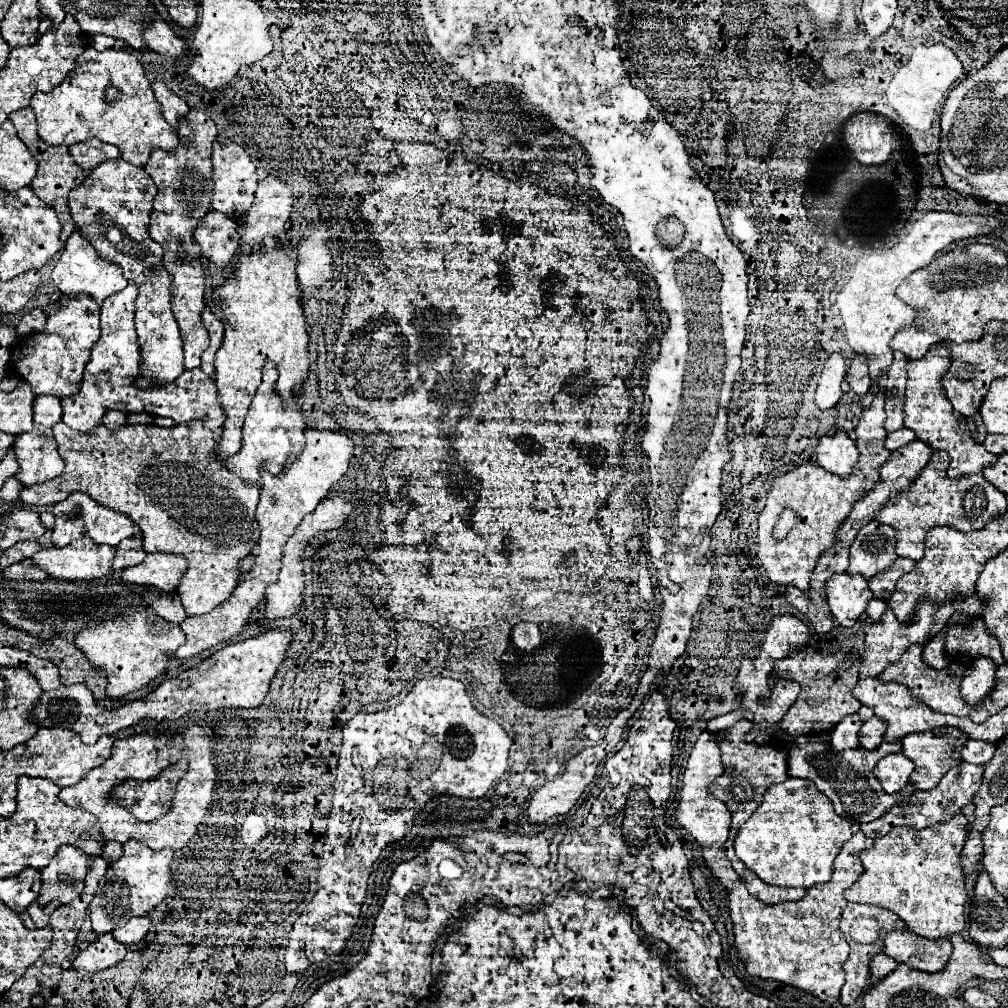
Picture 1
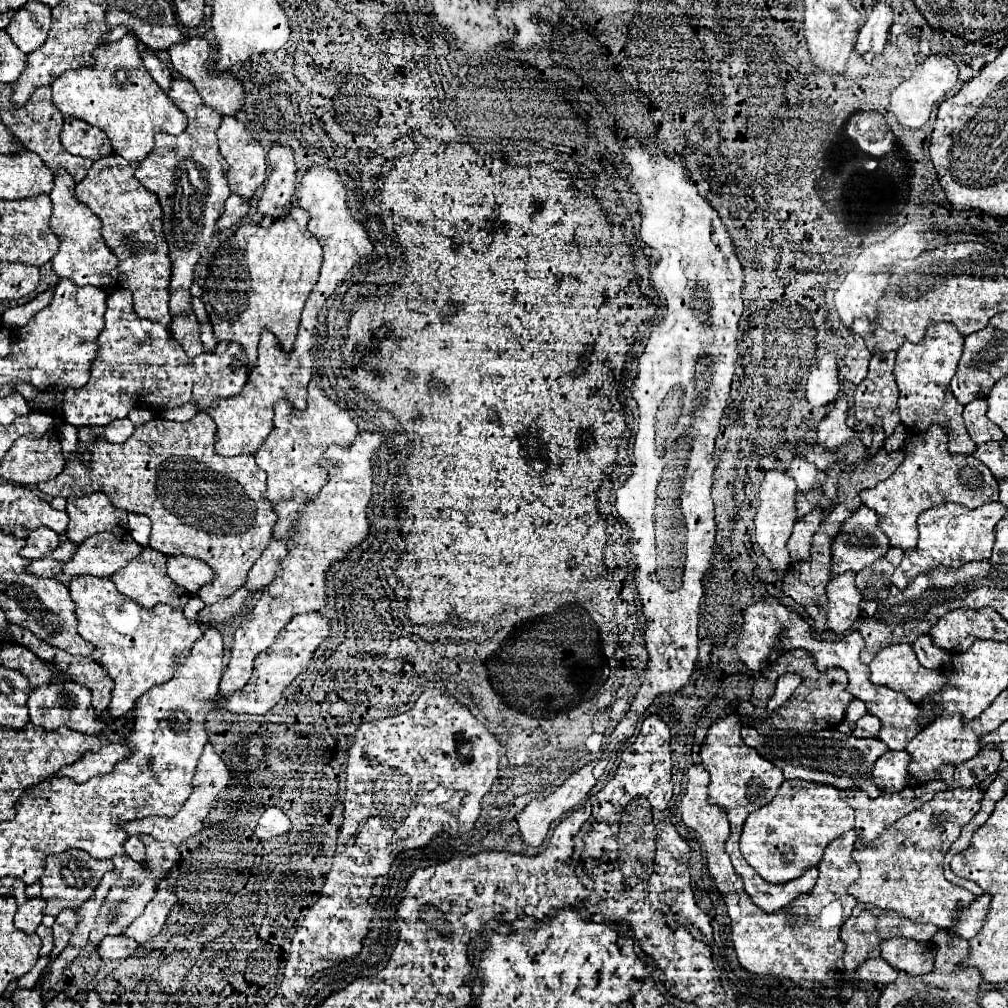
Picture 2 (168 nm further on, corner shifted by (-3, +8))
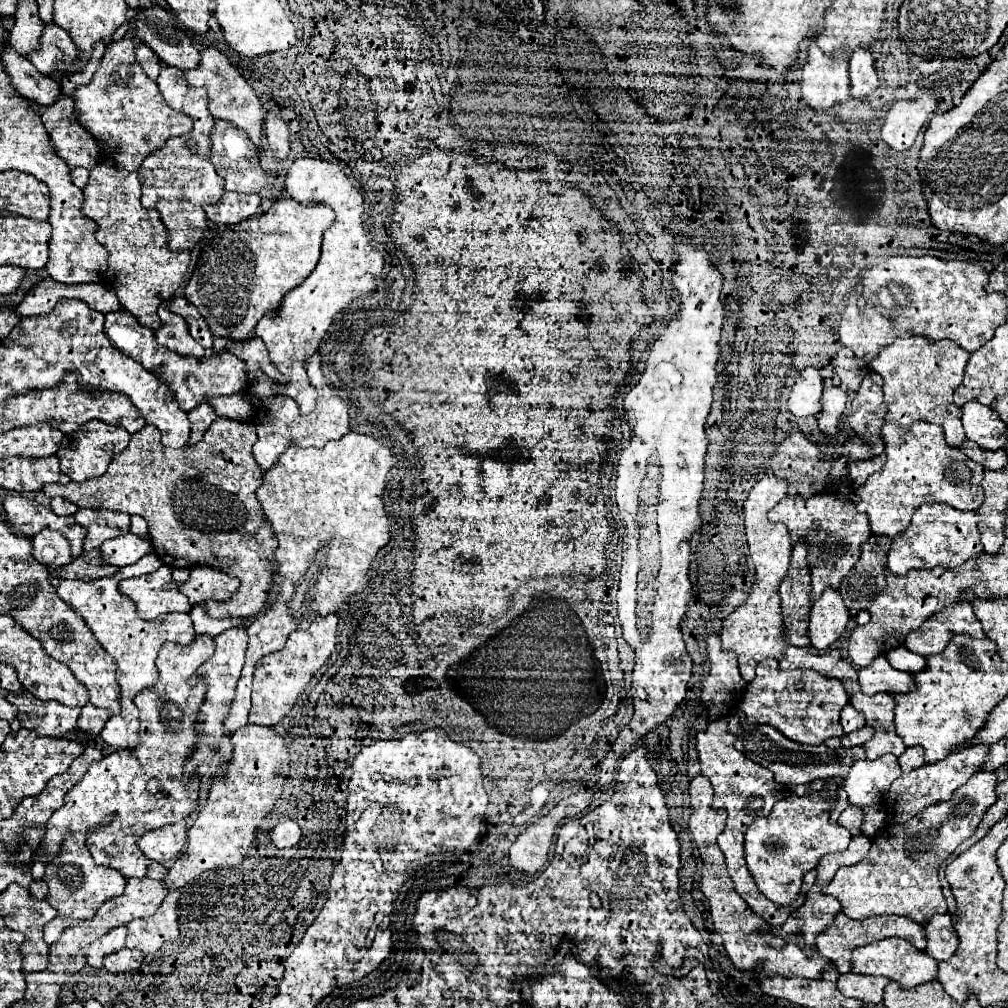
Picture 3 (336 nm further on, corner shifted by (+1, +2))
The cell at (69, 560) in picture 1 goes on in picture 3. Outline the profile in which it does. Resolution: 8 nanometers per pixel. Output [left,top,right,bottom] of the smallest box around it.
[99,533,153,569]

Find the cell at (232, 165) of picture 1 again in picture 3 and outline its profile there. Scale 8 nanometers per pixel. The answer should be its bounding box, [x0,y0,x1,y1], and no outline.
[211,119,267,193]

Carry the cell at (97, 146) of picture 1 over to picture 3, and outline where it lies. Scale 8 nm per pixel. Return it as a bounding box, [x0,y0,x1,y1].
[41,93,103,169]

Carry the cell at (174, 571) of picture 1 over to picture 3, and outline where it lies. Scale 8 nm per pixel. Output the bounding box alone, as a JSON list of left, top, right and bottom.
[181,567,239,603]

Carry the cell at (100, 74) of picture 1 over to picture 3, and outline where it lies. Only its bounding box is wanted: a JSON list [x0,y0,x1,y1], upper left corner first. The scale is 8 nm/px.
[73,35,193,171]

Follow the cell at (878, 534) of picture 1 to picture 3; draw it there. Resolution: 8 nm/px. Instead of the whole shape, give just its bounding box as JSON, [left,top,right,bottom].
[767,493,871,601]

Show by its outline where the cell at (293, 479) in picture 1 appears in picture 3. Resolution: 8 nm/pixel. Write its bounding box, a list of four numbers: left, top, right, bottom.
[253,349,351,473]

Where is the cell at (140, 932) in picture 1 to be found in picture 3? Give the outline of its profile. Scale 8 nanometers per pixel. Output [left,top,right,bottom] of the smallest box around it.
[127,891,179,955]

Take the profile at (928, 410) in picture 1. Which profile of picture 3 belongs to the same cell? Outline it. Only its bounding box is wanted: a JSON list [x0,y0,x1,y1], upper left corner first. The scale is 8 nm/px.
[871,335,969,447]

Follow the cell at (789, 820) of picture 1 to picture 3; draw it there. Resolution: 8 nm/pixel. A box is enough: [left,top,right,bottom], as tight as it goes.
[745,779,851,903]

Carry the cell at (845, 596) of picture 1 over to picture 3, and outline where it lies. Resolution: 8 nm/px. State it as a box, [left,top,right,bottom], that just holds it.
[809,589,849,651]

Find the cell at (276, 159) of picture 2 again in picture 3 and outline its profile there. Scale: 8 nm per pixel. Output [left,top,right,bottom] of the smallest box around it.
[265,115,289,161]

